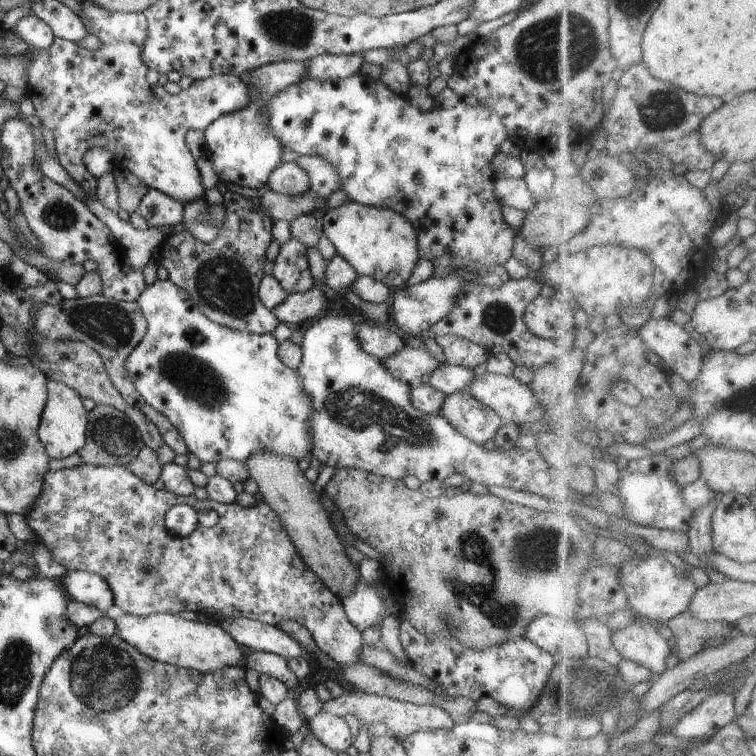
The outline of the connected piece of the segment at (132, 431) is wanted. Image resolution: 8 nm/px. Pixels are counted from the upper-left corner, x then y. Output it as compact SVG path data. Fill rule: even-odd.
M96 405L88 412L89 424L85 446L78 452L81 459L88 465L96 467L112 467L121 465L126 467L145 446L141 440L138 428L116 408L109 405Z

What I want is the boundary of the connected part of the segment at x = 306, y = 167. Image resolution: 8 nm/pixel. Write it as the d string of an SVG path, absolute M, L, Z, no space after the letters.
M299 155L294 163L308 174L310 190L314 195L327 199L340 189L340 178L326 160L313 155Z

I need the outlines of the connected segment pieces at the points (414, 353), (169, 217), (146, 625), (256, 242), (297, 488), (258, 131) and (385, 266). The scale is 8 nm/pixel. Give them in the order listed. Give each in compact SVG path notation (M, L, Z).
M405 345L399 354L387 357L382 361L385 368L392 374L412 385L424 376L424 374L434 373L446 362L440 362L434 354L426 350L414 350Z
M149 189L140 202L138 213L150 227L168 231L183 222L183 204L155 189Z
M115 611L111 618L115 623L115 635L151 660L197 672L215 672L224 666L242 667L245 654L219 623L186 621L171 613L138 617Z
M227 191L226 194L224 194L223 196L223 206L225 207L225 220L222 224L219 234L217 235L217 238L215 240L209 241L208 243L205 243L204 241L200 241L194 236L191 236L191 234L188 233L186 230L184 230L183 232L178 232L178 234L168 233L166 238L164 238L164 242L161 244L156 252L158 265L163 266L168 271L168 274L165 276L168 277L168 279L175 286L178 286L178 288L184 290L187 293L187 296L192 300L192 303L198 308L198 311L202 312L202 314L204 314L204 316L206 316L206 318L208 318L211 322L217 323L222 327L233 329L234 331L245 331L258 335L267 333L272 334L276 327L280 324L280 322L276 319L276 316L274 316L271 310L264 306L264 304L262 304L257 293L260 282L265 276L264 267L266 264L266 251L274 240L271 234L273 222L263 216L263 213L259 210L259 207L257 206L255 200L246 199L244 198L244 196L241 196L231 191Z
M259 449L254 452L246 461L246 469L249 478L253 479L259 487L269 508L279 517L282 527L286 530L292 545L297 554L302 558L306 567L336 596L343 596L353 592L354 586L360 581L358 566L354 565L344 553L343 544L333 528L329 514L324 510L319 502L319 494L312 482L309 482L305 472L299 470L299 460L287 455L278 455L267 449Z
M248 75L242 79L251 92L251 102L247 108L230 115L220 116L212 122L204 134L205 156L212 162L218 179L225 183L248 187L256 190L264 189L270 172L282 161L282 144L275 134L267 128L267 121L259 114L261 102L268 95L258 95L251 86Z
M347 201L339 208L327 209L321 220L323 233L336 247L336 253L354 268L357 275L374 277L392 291L406 287L420 256L416 229L402 214Z

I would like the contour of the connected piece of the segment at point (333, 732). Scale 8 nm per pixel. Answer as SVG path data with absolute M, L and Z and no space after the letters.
M329 713L316 714L306 722L309 733L335 752L346 753L352 746L352 732L344 718Z

